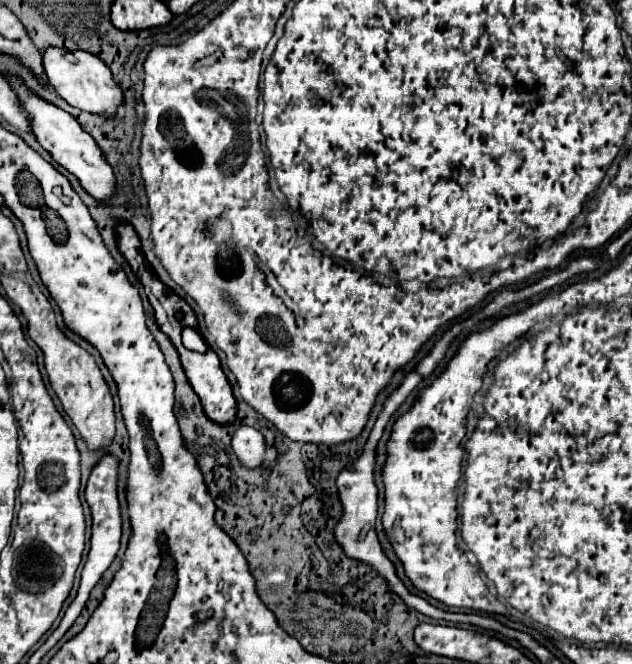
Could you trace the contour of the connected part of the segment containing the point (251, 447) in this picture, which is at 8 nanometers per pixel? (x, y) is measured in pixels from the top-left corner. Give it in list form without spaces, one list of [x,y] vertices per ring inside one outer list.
[[[240,427],[236,429],[232,437],[232,449],[236,451],[238,459],[248,467],[258,467],[264,461],[266,445],[260,431],[252,427]]]

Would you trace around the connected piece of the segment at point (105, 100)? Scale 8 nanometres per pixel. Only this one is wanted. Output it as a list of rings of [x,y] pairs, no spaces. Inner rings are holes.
[[[48,49],[44,53],[44,69],[46,69],[46,77],[48,77],[50,85],[72,107],[112,119],[116,115],[118,107],[124,103],[124,93],[118,87],[118,83],[114,81],[112,71],[96,55],[90,55],[86,51],[66,53],[60,49]]]

